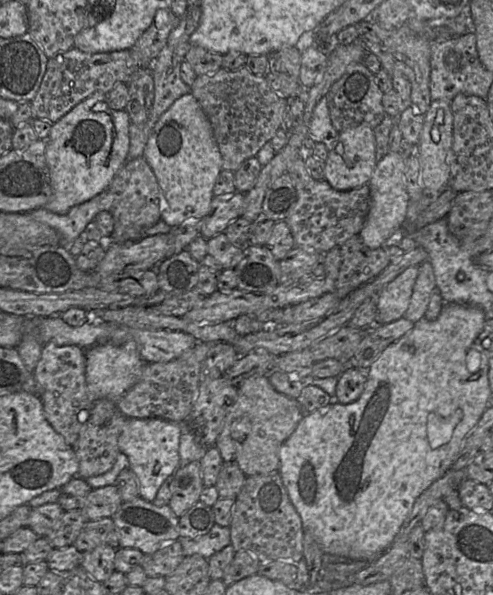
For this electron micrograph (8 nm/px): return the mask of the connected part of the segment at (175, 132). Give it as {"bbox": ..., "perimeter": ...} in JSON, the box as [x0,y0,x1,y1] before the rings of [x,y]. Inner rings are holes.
{"bbox":[143,93,222,227],"perimeter":[[[192,93],[179,97],[161,115],[149,134],[143,157],[152,168],[162,195],[161,220],[179,227],[191,220],[203,219],[210,210],[213,188],[222,168],[222,156],[214,138],[212,125]]]}

